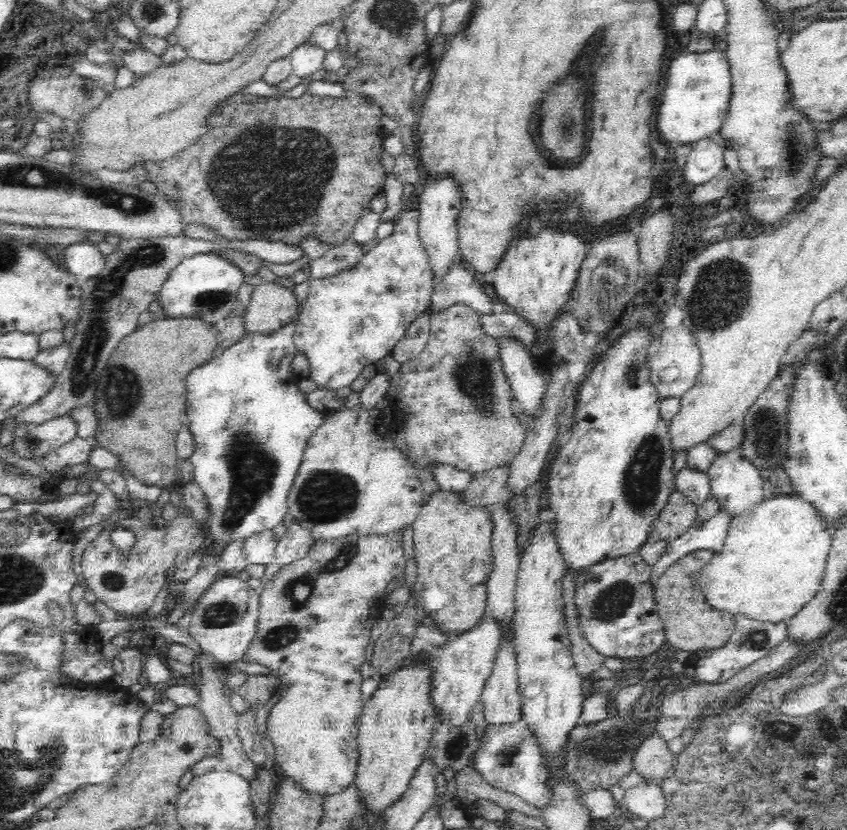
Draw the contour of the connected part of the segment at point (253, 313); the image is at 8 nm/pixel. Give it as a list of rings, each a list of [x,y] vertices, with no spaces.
[[[262,283],[253,289],[245,314],[248,331],[274,332],[297,318],[300,308],[294,288]]]

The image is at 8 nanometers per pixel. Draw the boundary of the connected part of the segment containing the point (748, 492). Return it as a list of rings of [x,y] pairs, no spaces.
[[[728,451],[717,452],[706,474],[711,493],[718,499],[721,508],[727,508],[738,515],[763,500],[763,480],[760,470],[751,460],[743,454],[730,460]]]

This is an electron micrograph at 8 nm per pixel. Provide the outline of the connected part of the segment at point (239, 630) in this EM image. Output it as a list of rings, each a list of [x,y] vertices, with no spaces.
[[[238,576],[219,577],[194,604],[185,630],[215,662],[227,664],[242,660],[257,633],[259,598],[260,594]]]

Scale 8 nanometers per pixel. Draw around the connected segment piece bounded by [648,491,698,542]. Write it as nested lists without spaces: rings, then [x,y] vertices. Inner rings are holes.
[[[676,491],[671,494],[670,504],[659,514],[659,518],[652,523],[648,541],[676,540],[686,532],[697,520],[698,505],[688,501],[687,496]]]

